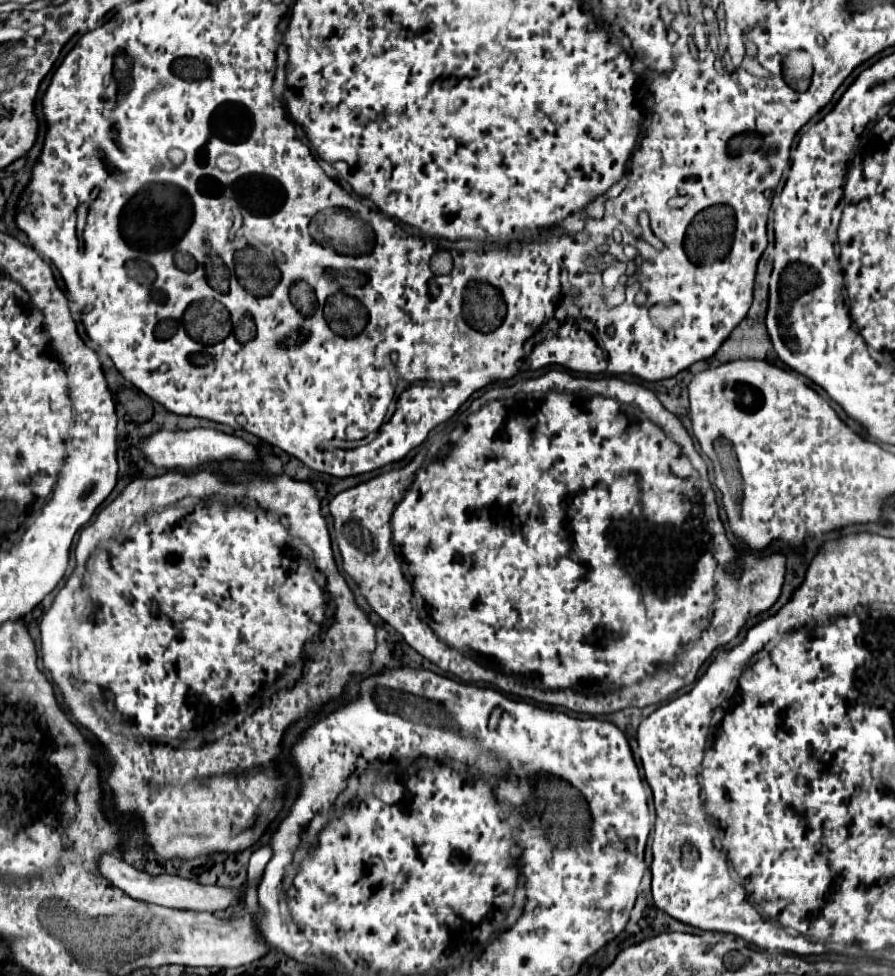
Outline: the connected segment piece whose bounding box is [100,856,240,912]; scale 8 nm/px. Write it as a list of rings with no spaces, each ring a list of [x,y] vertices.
[[[102,856],[100,858],[100,872],[104,878],[108,878],[114,886],[124,890],[136,900],[160,904],[160,906],[170,906],[170,908],[182,908],[182,910],[204,910],[204,912],[216,912],[228,908],[234,900],[240,898],[236,890],[228,888],[218,888],[218,886],[204,886],[194,880],[182,878],[182,876],[172,876],[172,874],[160,874],[160,876],[150,876],[148,872],[140,872],[134,866],[126,864],[124,860],[118,860],[114,856]]]

